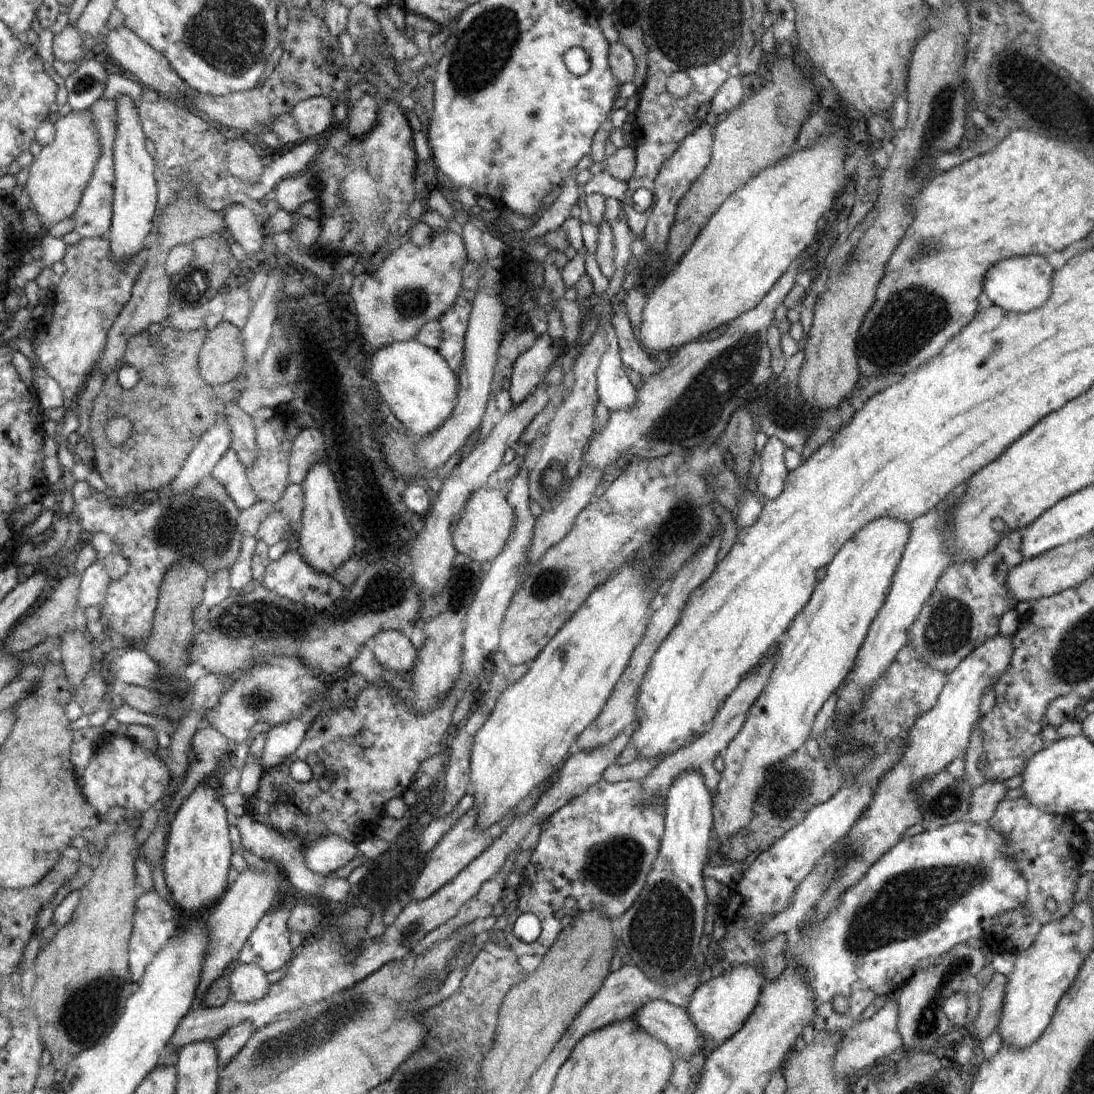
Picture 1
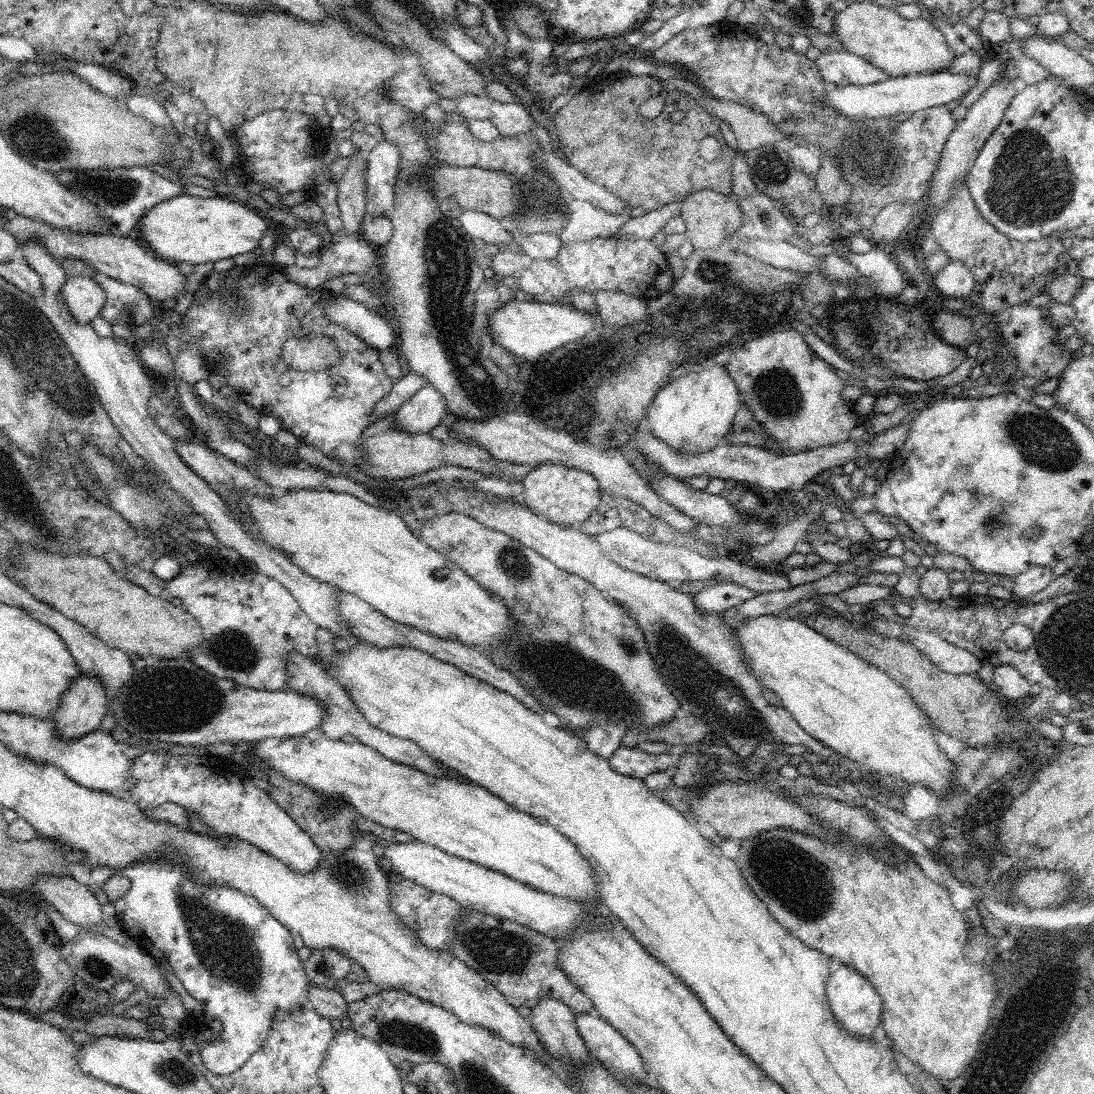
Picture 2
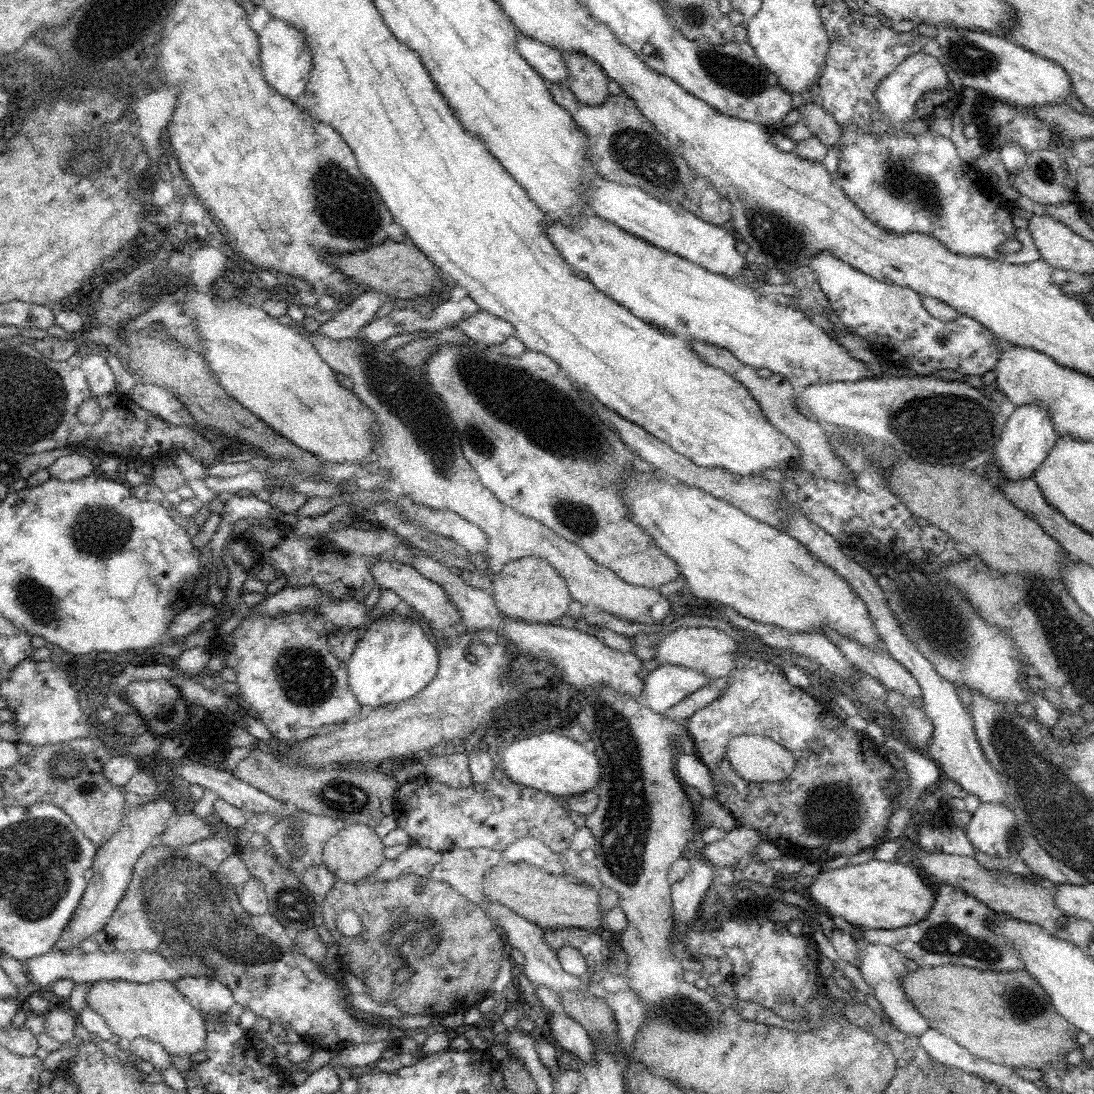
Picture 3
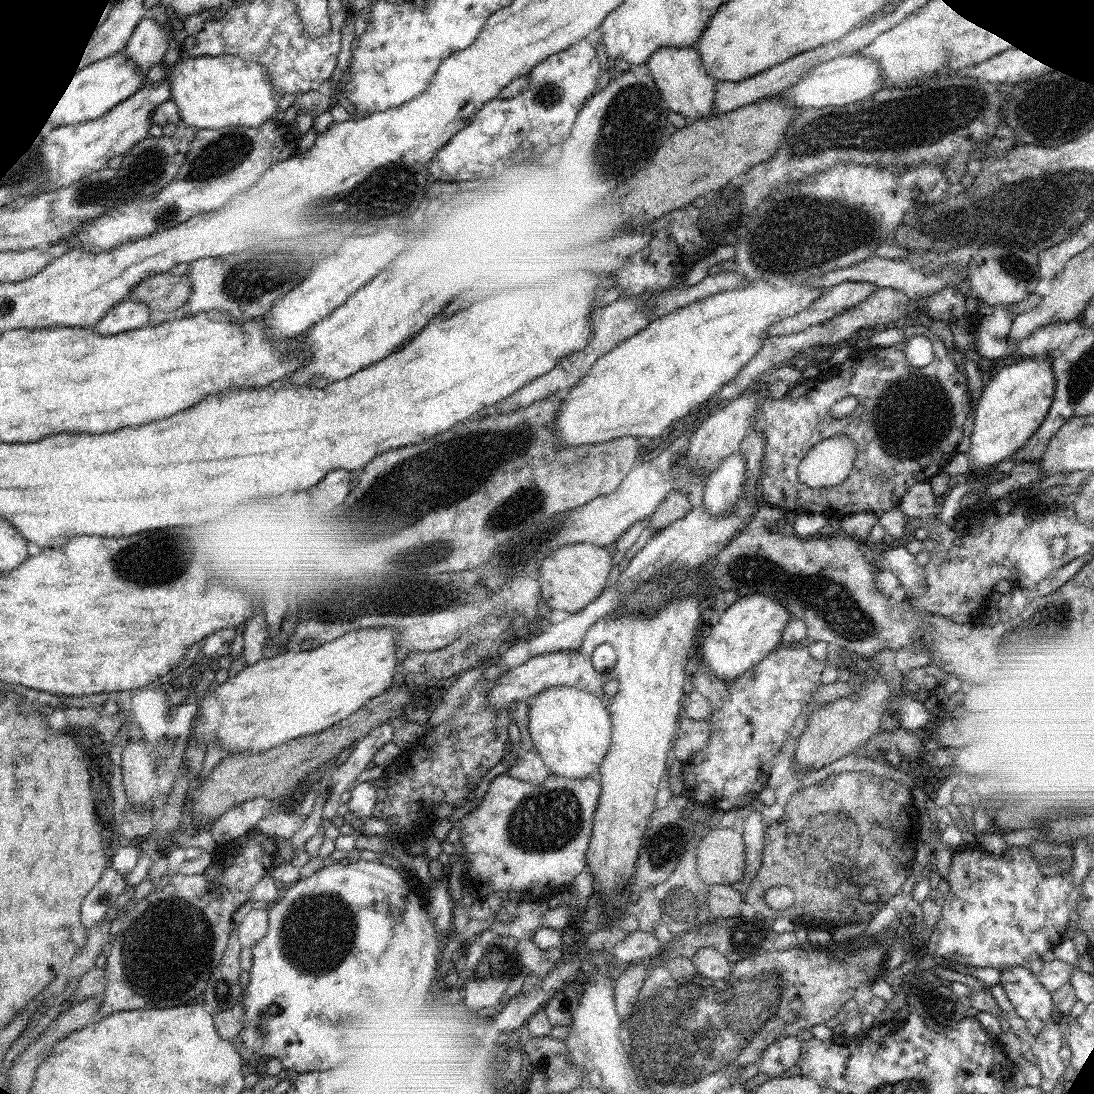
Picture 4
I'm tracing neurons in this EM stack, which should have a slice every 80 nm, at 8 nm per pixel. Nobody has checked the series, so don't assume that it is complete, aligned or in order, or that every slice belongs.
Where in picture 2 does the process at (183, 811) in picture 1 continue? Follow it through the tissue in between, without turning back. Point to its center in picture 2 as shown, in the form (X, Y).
(186, 229)

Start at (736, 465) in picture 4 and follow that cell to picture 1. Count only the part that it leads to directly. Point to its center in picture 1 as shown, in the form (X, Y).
(395, 652)

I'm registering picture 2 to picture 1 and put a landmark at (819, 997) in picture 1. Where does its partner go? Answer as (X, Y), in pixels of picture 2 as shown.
(124, 859)

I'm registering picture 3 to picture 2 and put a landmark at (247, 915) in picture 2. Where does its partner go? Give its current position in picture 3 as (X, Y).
(880, 208)

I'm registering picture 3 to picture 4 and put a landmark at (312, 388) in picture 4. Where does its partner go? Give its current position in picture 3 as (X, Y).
(577, 265)

